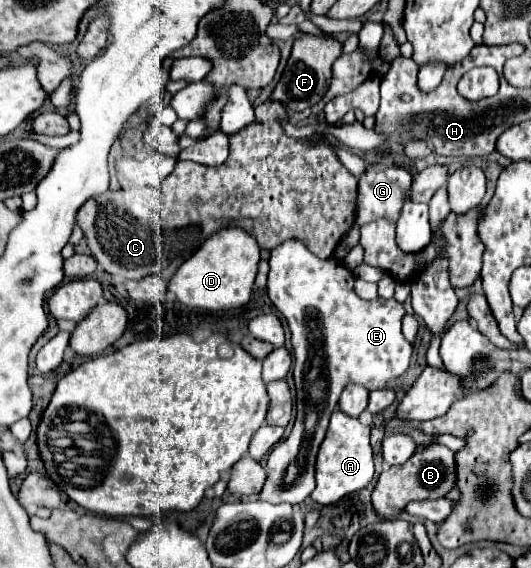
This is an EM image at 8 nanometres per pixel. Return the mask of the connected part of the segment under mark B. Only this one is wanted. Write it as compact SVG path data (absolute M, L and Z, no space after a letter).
M431 445L425 451L417 451L413 453L413 457L403 465L403 467L389 467L379 475L379 481L373 489L371 501L373 507L377 509L379 515L389 517L395 515L399 511L403 511L403 507L409 501L415 499L439 499L445 493L449 493L455 485L455 459L453 459L453 451L443 447L443 445Z

